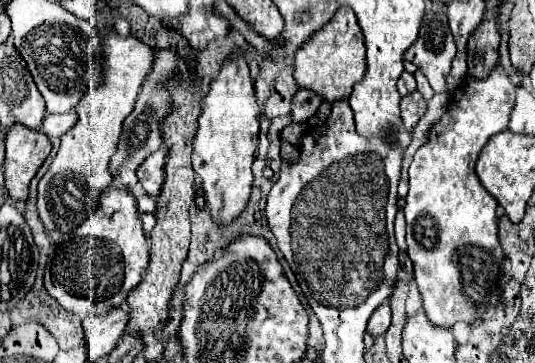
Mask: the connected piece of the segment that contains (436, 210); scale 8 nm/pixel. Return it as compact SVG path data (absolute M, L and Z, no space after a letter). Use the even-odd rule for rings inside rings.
M493 69L487 79L465 79L453 95L449 109L437 125L433 125L429 141L417 149L409 167L409 193L405 197L407 217L407 253L413 261L413 275L423 297L425 315L437 327L451 329L457 321L473 323L487 307L491 293L501 293L503 279L503 249L497 227L497 201L481 185L475 163L489 137L507 129L509 113L515 105L515 85L499 69Z

